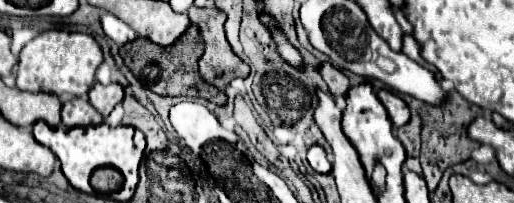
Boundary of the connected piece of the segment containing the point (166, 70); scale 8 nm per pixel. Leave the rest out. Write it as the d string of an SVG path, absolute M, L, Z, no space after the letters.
M195 24L189 26L189 30L171 46L163 48L153 44L147 38L137 38L131 44L121 46L121 58L123 62L131 68L135 78L149 90L157 94L167 94L167 96L199 96L205 100L213 100L215 94L219 92L211 84L207 84L199 72L197 72L197 60L203 54L203 40L199 36L199 28Z

